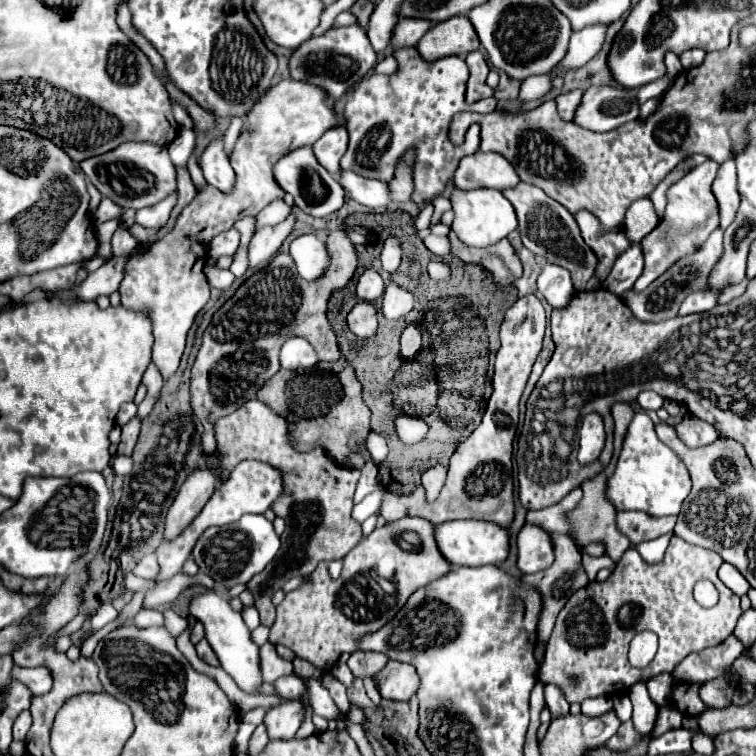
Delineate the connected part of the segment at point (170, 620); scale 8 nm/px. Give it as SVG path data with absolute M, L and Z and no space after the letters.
M166 610L164 616L166 616L166 630L168 630L174 638L178 638L178 634L182 634L182 630L188 630L188 620L182 618L182 616L178 616L176 612Z

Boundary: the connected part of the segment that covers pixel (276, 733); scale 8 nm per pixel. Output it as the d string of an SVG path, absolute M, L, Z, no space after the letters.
M294 698L294 700L282 700L278 706L270 708L266 712L266 726L270 738L294 738L298 728L302 726L302 712L306 712L306 706Z

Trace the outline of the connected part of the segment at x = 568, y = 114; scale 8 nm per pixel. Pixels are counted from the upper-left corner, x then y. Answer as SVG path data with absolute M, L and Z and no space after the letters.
M572 90L572 92L566 92L556 98L558 114L562 116L562 120L570 120L570 122L574 120L574 112L576 112L580 100L582 100L582 90Z

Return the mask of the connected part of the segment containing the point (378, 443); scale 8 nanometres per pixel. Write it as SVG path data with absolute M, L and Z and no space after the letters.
M370 432L368 440L366 440L366 446L368 446L368 452L370 457L377 463L383 462L388 455L389 448L386 444L386 438L382 434L376 434L376 432Z

